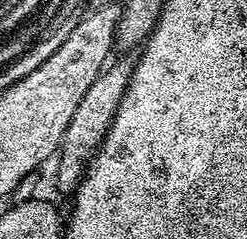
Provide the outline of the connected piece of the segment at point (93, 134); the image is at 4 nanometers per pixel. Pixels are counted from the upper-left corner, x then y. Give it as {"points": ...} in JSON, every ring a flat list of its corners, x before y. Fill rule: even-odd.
{"points":[[130,57,116,59,103,70,102,74,96,77,96,81,92,81,92,85,88,89,88,93,84,93,80,105,76,105,76,113,72,113,72,121,68,125,66,136,62,139,60,148,62,160,58,163,58,175,56,173,58,191,59,189,67,191,67,193,77,191,90,160,98,152,98,148,102,146,102,139,108,133,108,129,116,117,118,106,128,89,135,65,135,60]]}

